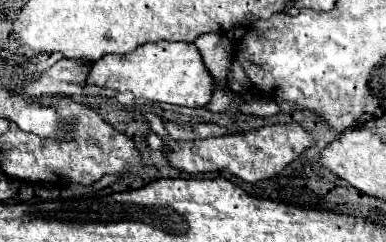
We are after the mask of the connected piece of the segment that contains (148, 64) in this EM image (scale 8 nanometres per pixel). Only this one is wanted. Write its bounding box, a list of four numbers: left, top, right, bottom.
[87,42,213,108]

